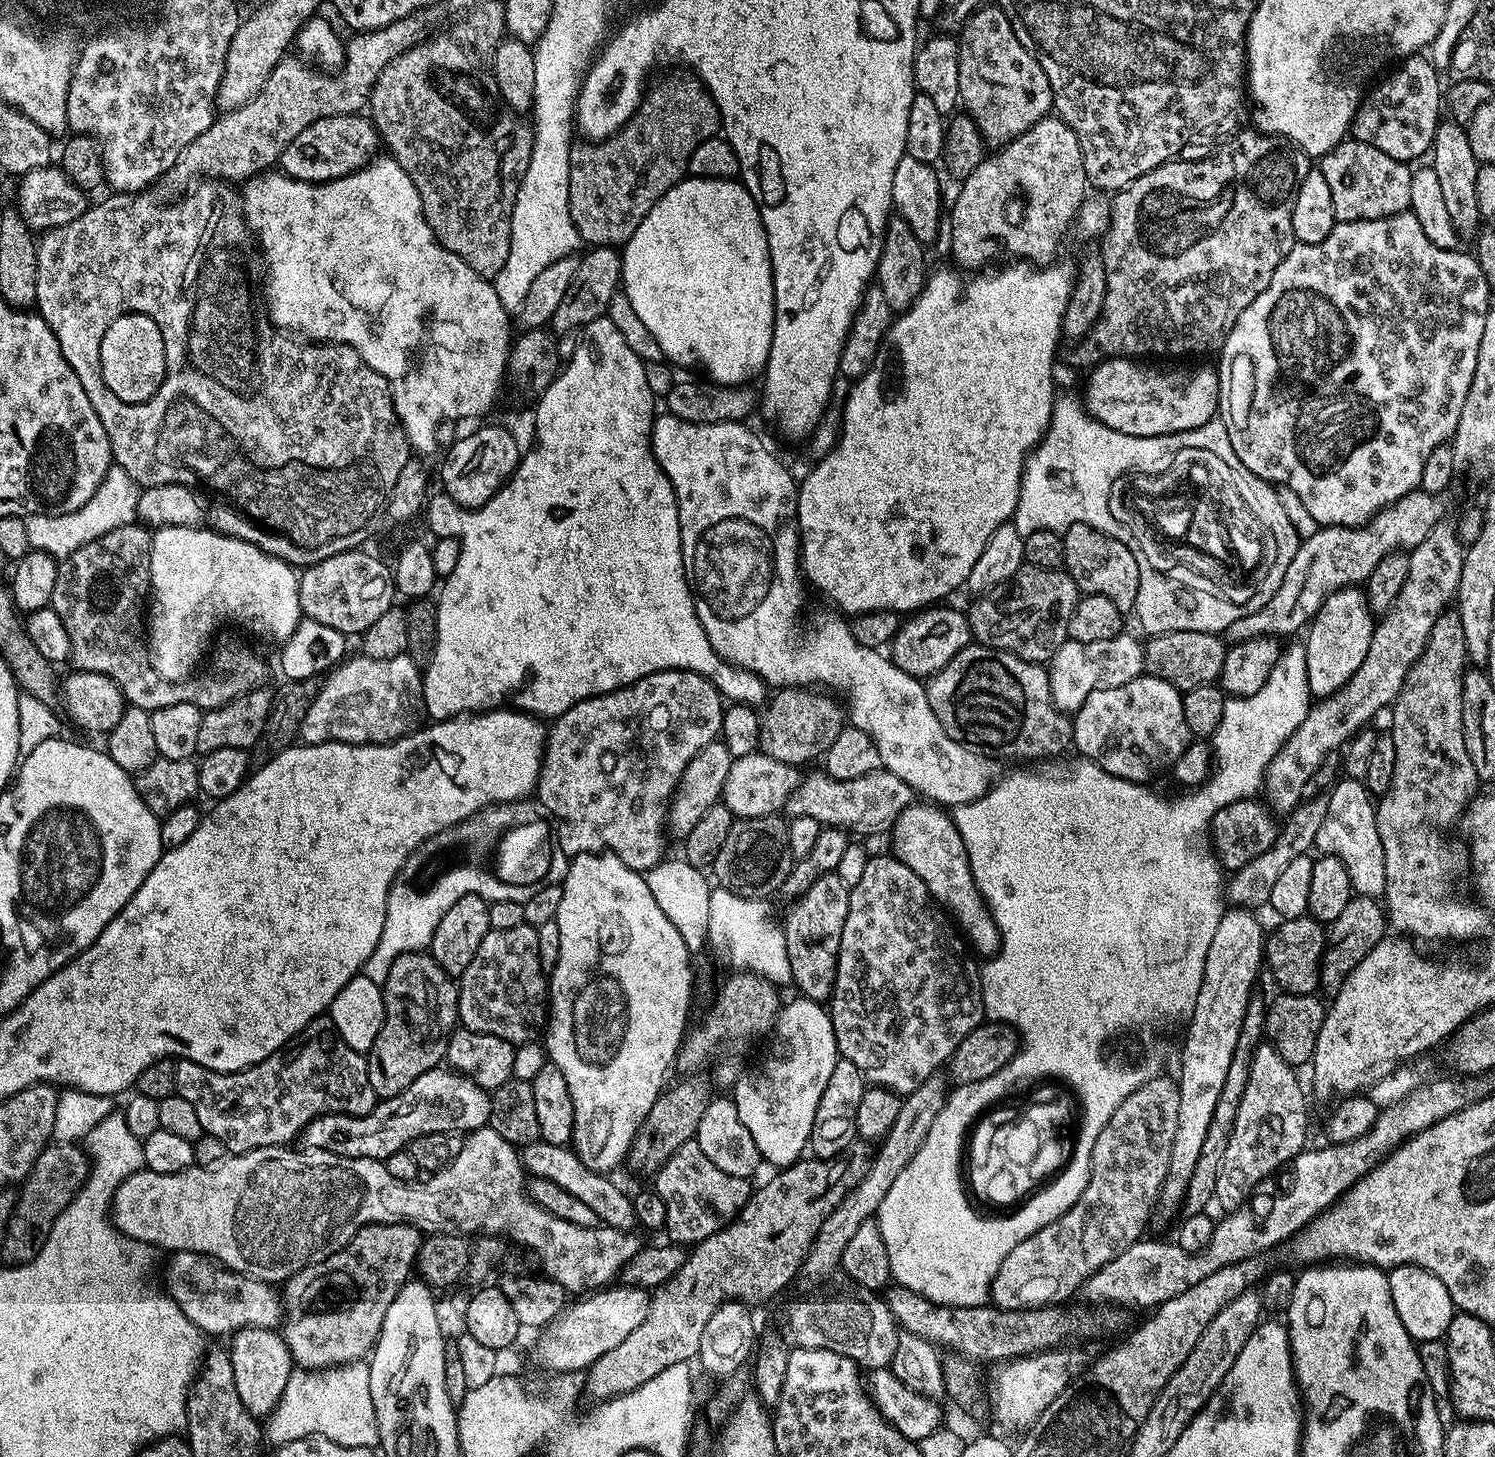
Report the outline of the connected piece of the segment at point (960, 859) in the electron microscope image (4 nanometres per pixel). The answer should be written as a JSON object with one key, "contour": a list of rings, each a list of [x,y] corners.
{"contour":[[[914,802],[910,807],[899,815],[896,823],[892,826],[892,854],[904,865],[909,866],[926,883],[927,889],[934,896],[936,903],[946,909],[949,915],[957,922],[965,939],[971,944],[973,951],[982,954],[981,957],[990,958],[1000,949],[1000,932],[992,918],[992,913],[987,908],[984,900],[977,890],[970,870],[968,855],[961,835],[958,834],[957,826],[951,815],[939,805],[928,802]]]}

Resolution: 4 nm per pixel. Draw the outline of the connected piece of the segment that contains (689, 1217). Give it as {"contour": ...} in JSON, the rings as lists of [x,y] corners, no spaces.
{"contour":[[[695,1138],[671,1155],[655,1173],[653,1189],[666,1205],[665,1235],[674,1244],[695,1246],[727,1225],[744,1208],[752,1193],[749,1179],[726,1174],[702,1152]]]}

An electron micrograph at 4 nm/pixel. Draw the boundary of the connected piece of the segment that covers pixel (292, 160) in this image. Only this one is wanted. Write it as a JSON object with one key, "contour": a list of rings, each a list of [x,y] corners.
{"contour":[[[367,115],[322,118],[306,126],[306,130],[302,130],[302,134],[298,134],[298,138],[294,138],[286,150],[282,150],[278,168],[285,176],[295,180],[325,184],[327,180],[337,180],[363,168],[377,155],[376,144],[378,148],[376,126]]]}

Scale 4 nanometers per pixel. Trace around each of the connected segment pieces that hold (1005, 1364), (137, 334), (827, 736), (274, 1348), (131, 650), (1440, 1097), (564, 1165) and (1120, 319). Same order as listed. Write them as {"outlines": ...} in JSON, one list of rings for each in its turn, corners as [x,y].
{"outlines":[[[[1072,1347],[1050,1348],[1047,1352],[1033,1352],[1031,1356],[1018,1356],[1015,1360],[1006,1360],[995,1365],[996,1373],[993,1374],[992,1381],[989,1384],[987,1381],[986,1384],[986,1396],[988,1392],[992,1416],[1002,1427],[1009,1428],[1015,1434],[1027,1432],[1042,1414],[1042,1410],[1046,1410],[1046,1406],[1050,1406],[1050,1402],[1054,1402],[1054,1398],[1058,1398],[1058,1394],[1062,1394],[1062,1390],[1066,1390],[1066,1386],[1085,1371],[1086,1359],[1084,1360],[1078,1349]]],[[[125,312],[112,320],[101,332],[97,345],[97,363],[103,376],[104,387],[123,404],[145,404],[156,396],[165,380],[165,343],[158,324],[141,312]]],[[[803,685],[777,689],[767,703],[769,711],[761,715],[759,749],[775,761],[796,767],[828,751],[846,726],[846,710],[831,693],[819,692]]],[[[243,1328],[231,1337],[232,1348],[228,1352],[234,1366],[234,1386],[238,1386],[238,1398],[252,1416],[268,1418],[279,1406],[287,1380],[294,1371],[294,1361],[283,1335],[270,1328]]],[[[133,522],[102,534],[102,538],[94,542],[84,542],[73,556],[67,557],[66,562],[59,565],[60,577],[56,579],[50,607],[56,611],[58,618],[62,618],[62,626],[66,626],[72,639],[71,667],[77,672],[109,676],[120,687],[125,701],[131,707],[141,708],[149,714],[162,706],[174,706],[178,702],[197,704],[202,710],[217,708],[250,690],[265,687],[269,681],[268,668],[264,665],[263,658],[250,645],[239,644],[236,640],[218,645],[212,661],[211,656],[207,661],[208,672],[201,671],[187,680],[179,682],[163,680],[154,670],[148,657],[146,620],[142,615],[145,611],[144,600],[146,604],[146,597],[150,592],[148,575],[151,545],[152,532],[147,527]]],[[[1460,1080],[1425,1083],[1397,1104],[1379,1109],[1374,1126],[1370,1126],[1370,1130],[1362,1134],[1362,1138],[1351,1140],[1349,1144],[1329,1143],[1328,1148],[1320,1148],[1317,1152],[1299,1152],[1290,1165],[1292,1177],[1288,1180],[1288,1189],[1278,1193],[1265,1208],[1245,1207],[1243,1210],[1227,1213],[1217,1223],[1210,1242],[1202,1250],[1187,1252],[1171,1239],[1141,1238],[1126,1250],[1122,1250],[1122,1254],[1106,1262],[1102,1270],[1094,1273],[1084,1283],[1082,1296],[1092,1306],[1108,1304],[1104,1306],[1148,1308],[1147,1310],[1165,1304],[1170,1298],[1178,1298],[1178,1294],[1190,1290],[1190,1286],[1202,1282],[1202,1278],[1214,1274],[1214,1270],[1222,1270],[1222,1266],[1236,1264],[1251,1256],[1260,1256],[1267,1248],[1272,1248],[1283,1240],[1284,1243],[1289,1241],[1320,1213],[1340,1200],[1360,1177],[1365,1176],[1392,1149],[1409,1136],[1415,1136],[1417,1132],[1434,1126],[1442,1118],[1462,1110],[1468,1103],[1468,1088]]],[[[537,1142],[534,1144],[525,1144],[522,1148],[522,1163],[524,1171],[529,1177],[537,1176],[546,1178],[550,1182],[562,1186],[564,1190],[574,1194],[574,1198],[579,1198],[598,1214],[600,1224],[621,1230],[628,1230],[636,1224],[636,1215],[632,1205],[632,1196],[624,1193],[618,1185],[611,1179],[611,1175],[603,1172],[595,1172],[585,1166],[585,1164],[576,1157],[575,1151],[568,1146],[554,1146]]],[[[1251,130],[1240,132],[1233,140],[1228,140],[1213,156],[1204,156],[1201,160],[1184,160],[1177,158],[1160,164],[1154,170],[1142,174],[1133,184],[1127,184],[1111,197],[1108,214],[1108,227],[1103,233],[1104,256],[1102,263],[1106,274],[1106,302],[1102,306],[1100,321],[1092,327],[1092,333],[1075,345],[1068,360],[1076,368],[1091,370],[1102,358],[1127,356],[1129,358],[1156,358],[1152,356],[1200,356],[1203,352],[1219,353],[1224,346],[1224,339],[1230,334],[1234,322],[1270,286],[1270,278],[1274,278],[1274,270],[1290,254],[1292,245],[1297,243],[1292,225],[1294,214],[1294,198],[1298,194],[1300,180],[1306,178],[1310,167],[1310,157],[1297,148],[1295,144],[1267,132]]]]}

